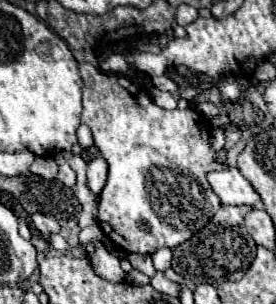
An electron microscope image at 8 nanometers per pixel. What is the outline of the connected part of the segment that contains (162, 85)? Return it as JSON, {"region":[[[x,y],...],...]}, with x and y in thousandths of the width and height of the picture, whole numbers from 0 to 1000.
{"region":[[[554,253],[554,280],[569,286],[569,293],[583,293],[583,299],[612,299],[612,306],[641,306],[649,299],[649,286],[641,286],[641,273],[627,266],[627,260],[612,260],[612,253]]]}

